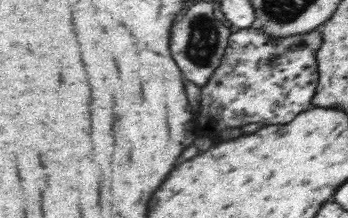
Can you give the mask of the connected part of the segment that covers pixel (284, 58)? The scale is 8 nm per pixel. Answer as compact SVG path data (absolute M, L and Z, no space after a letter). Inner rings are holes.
M264 28L232 32L220 65L206 85L200 86L199 109L192 113L196 135L212 137L226 127L242 128L249 123L284 125L310 109L319 80L316 54L322 42L320 28L286 37L275 37Z

